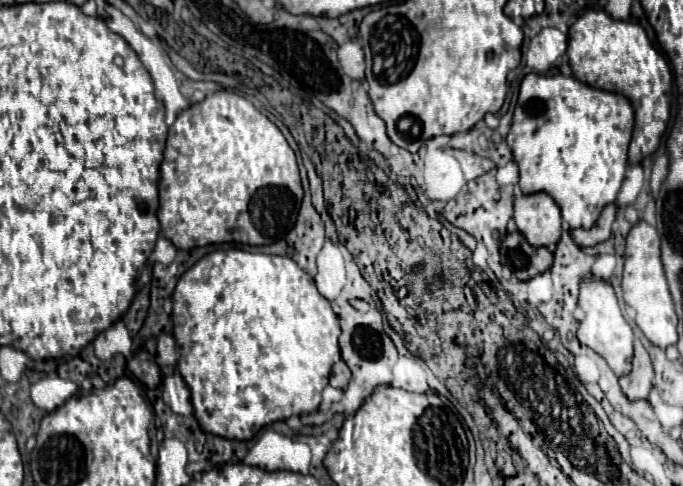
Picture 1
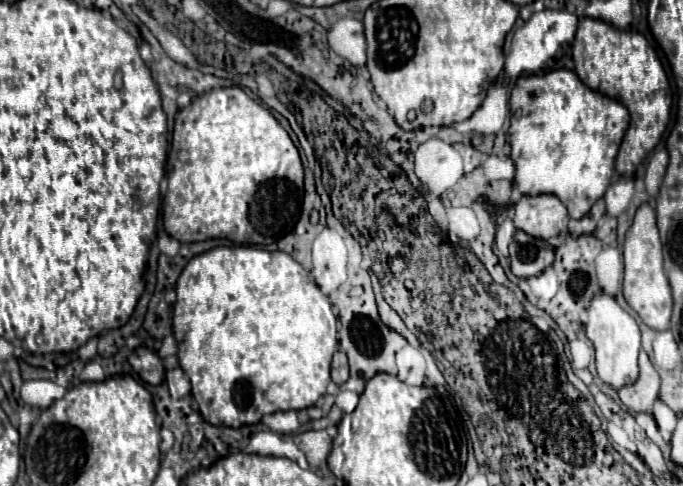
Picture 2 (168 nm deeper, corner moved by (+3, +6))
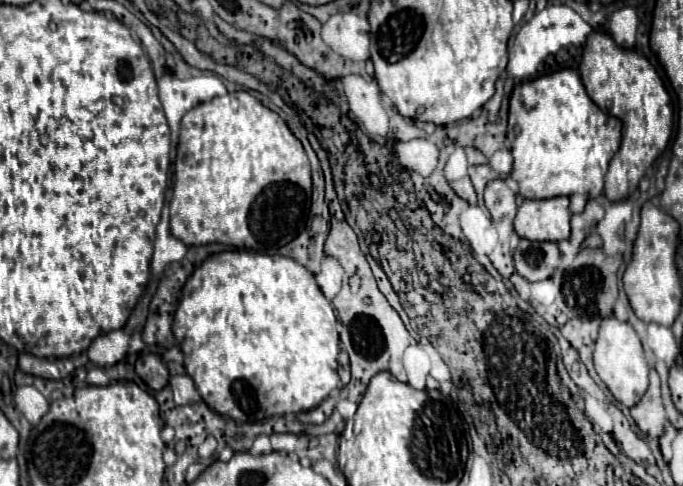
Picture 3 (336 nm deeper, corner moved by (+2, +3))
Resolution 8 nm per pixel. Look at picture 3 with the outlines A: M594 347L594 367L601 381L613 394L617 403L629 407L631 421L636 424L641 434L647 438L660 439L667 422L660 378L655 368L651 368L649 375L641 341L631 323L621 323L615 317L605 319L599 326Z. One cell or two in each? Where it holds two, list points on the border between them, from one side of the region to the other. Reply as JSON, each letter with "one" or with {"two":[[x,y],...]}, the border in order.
{"A":{"two":[[649,375],[646,390],[638,403],[629,409]]}}

